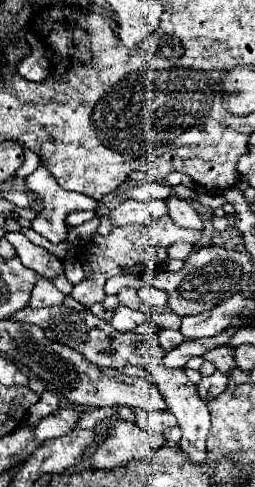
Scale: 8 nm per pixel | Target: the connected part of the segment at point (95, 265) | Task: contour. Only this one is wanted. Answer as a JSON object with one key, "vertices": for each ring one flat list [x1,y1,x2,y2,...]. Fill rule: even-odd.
{"vertices":[[168,215,162,217,156,223,150,223,150,225,112,227,112,231,108,235,94,233,90,237,90,241,80,247,80,259,82,259,84,265,88,265,92,269,92,275,84,277,84,281,74,285,70,297,84,303,84,305,100,303,106,297,104,295,104,283,110,277,116,277,116,275,134,275,134,277,138,277,138,275,156,273,164,265,164,261,168,259,166,249,176,241,186,241,186,243,194,245,194,233,188,231,188,229,176,227]]}

